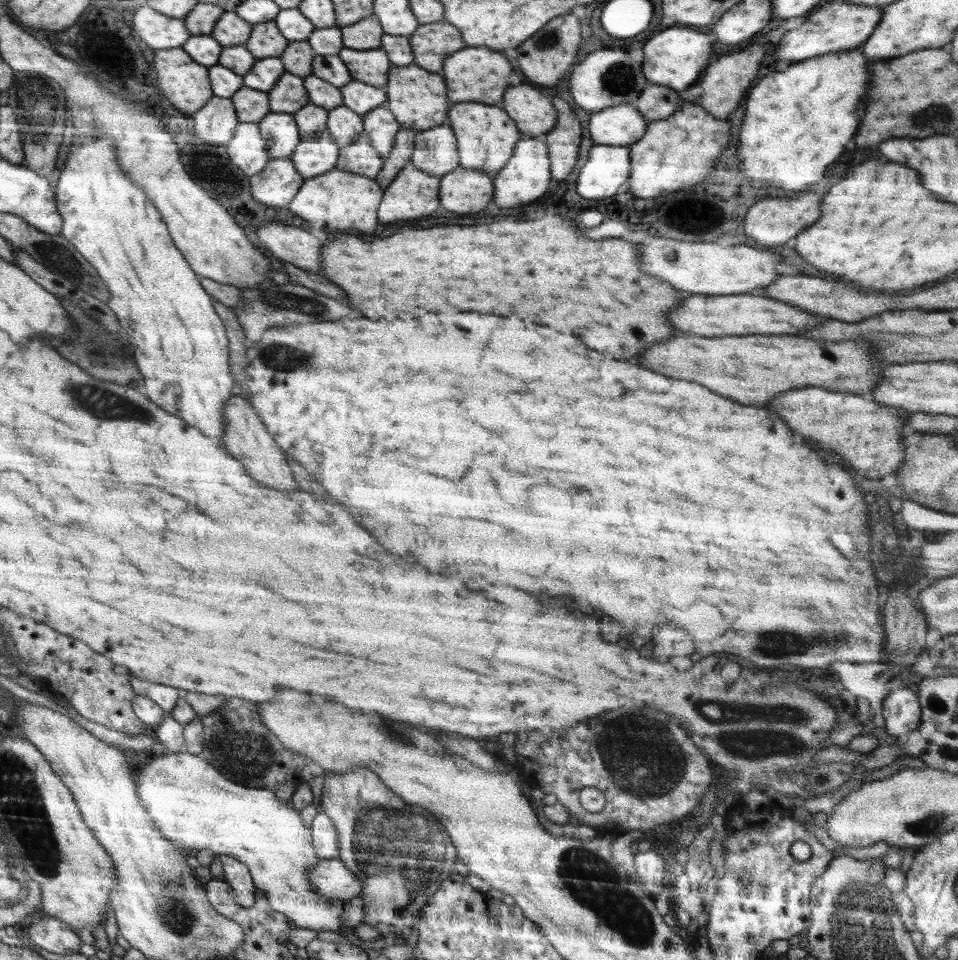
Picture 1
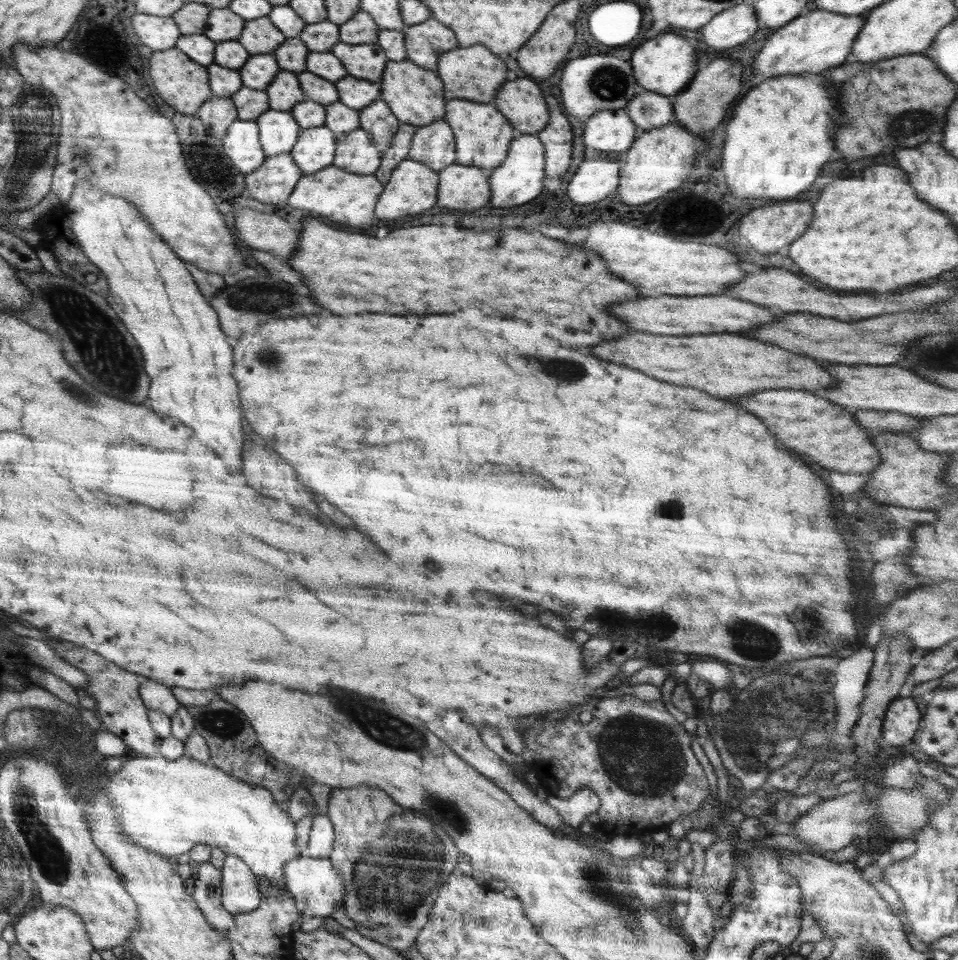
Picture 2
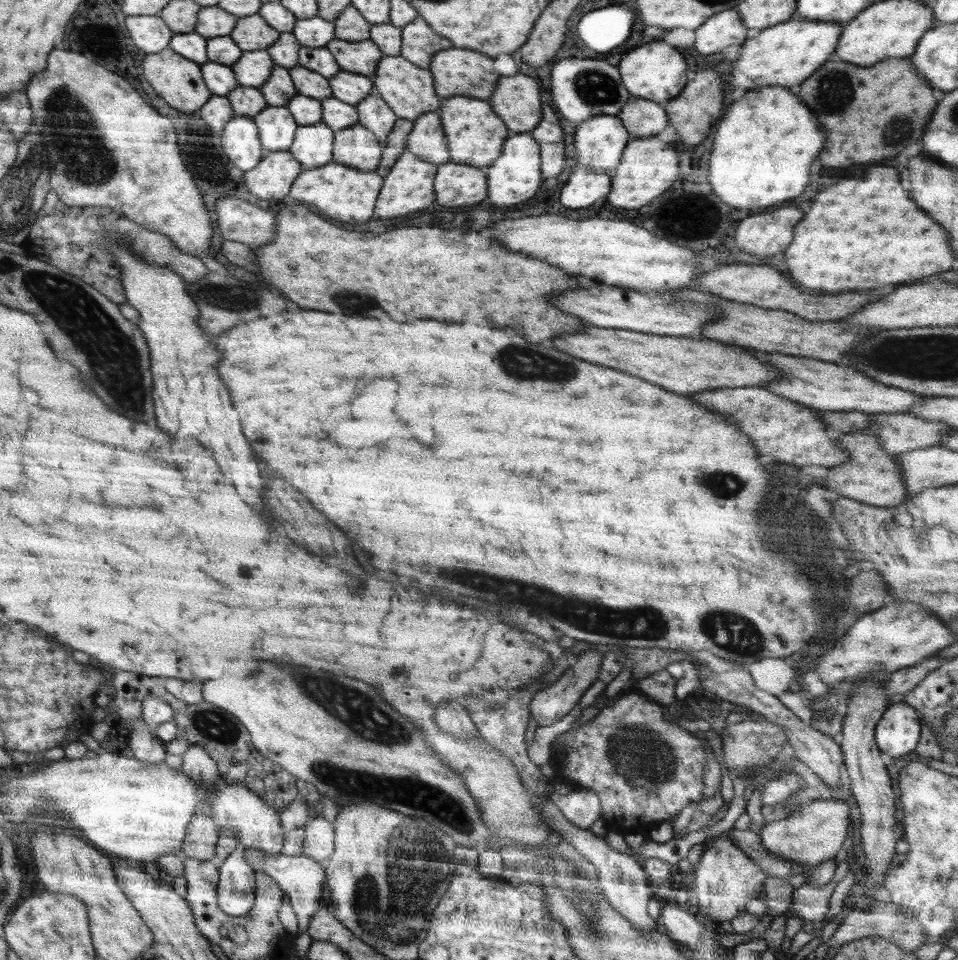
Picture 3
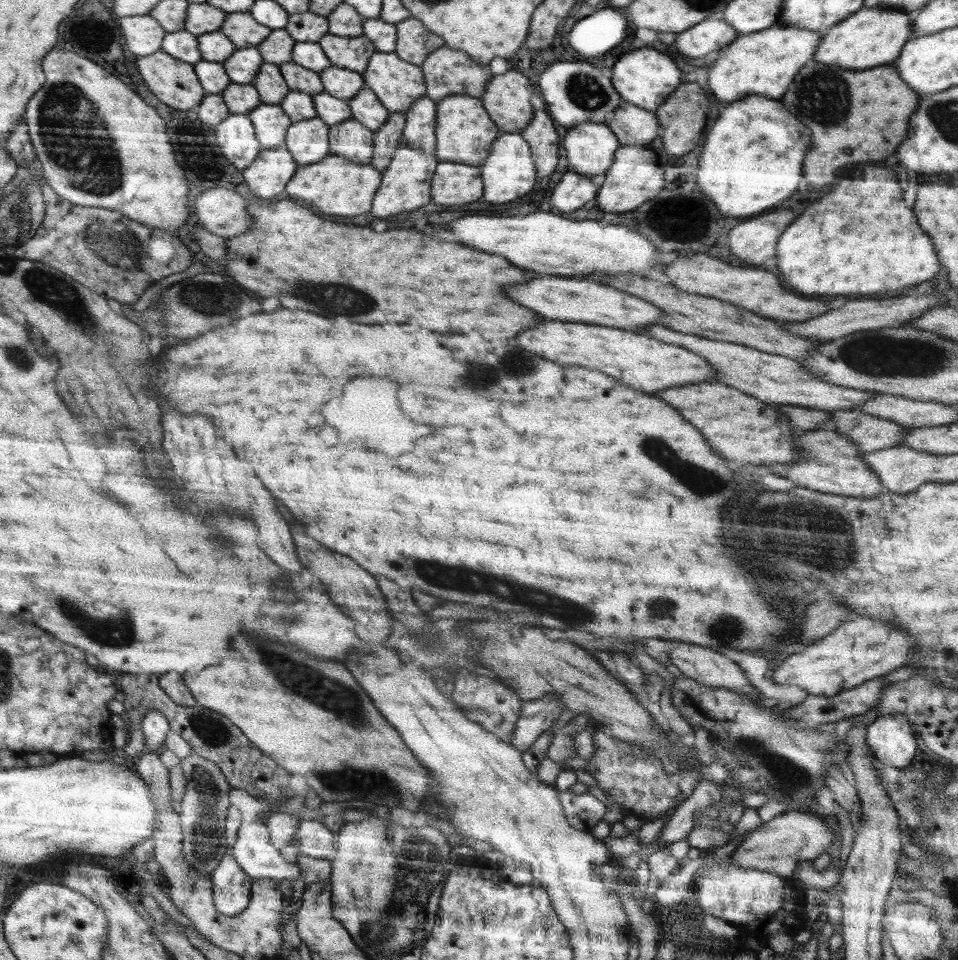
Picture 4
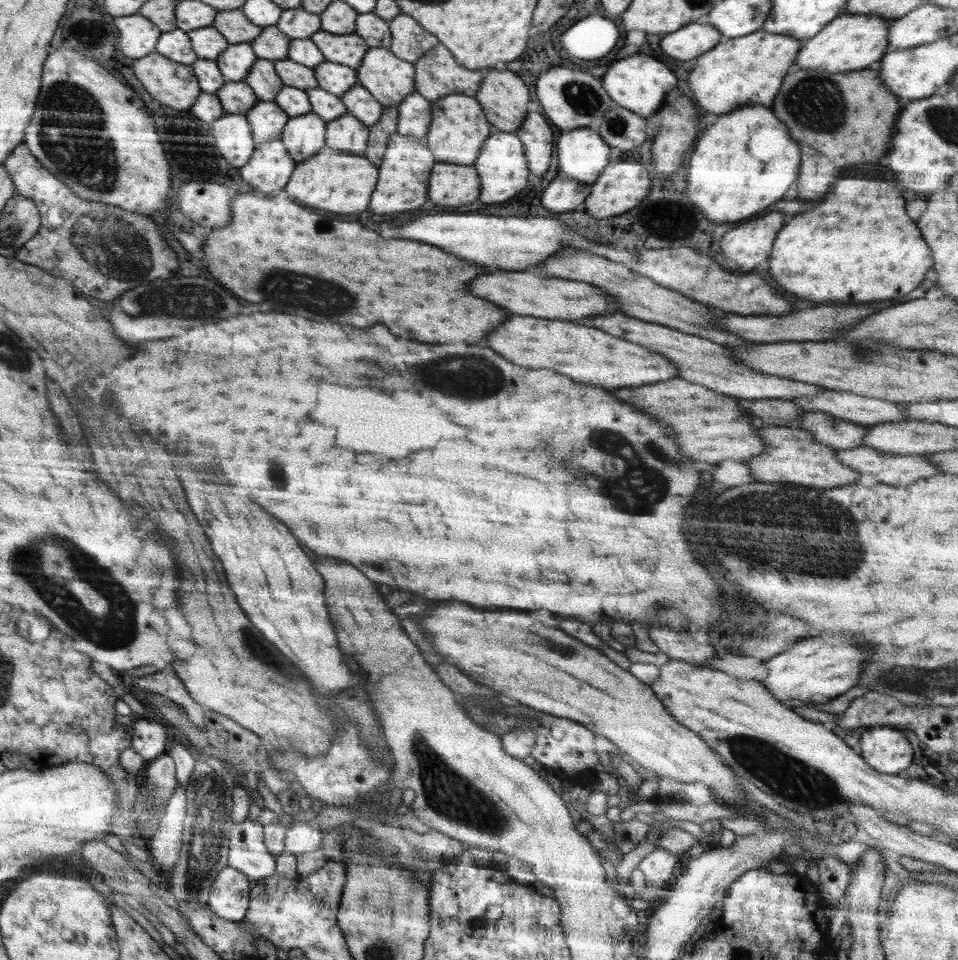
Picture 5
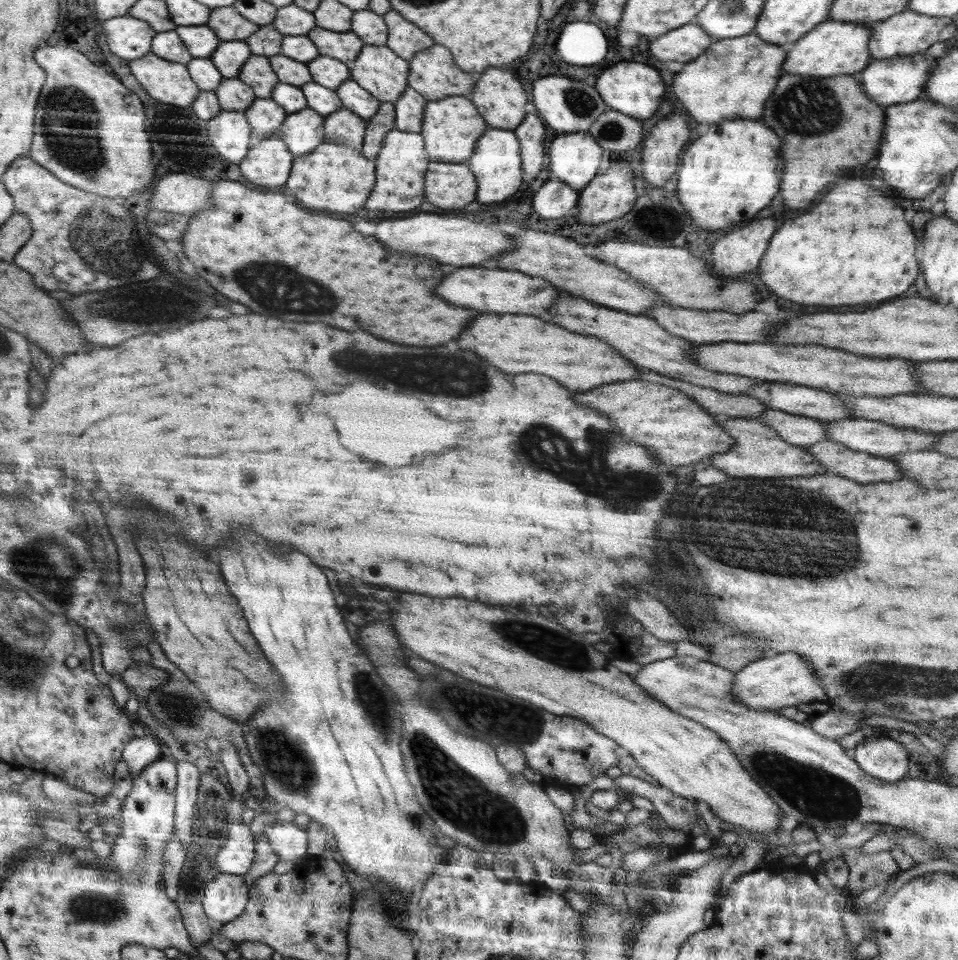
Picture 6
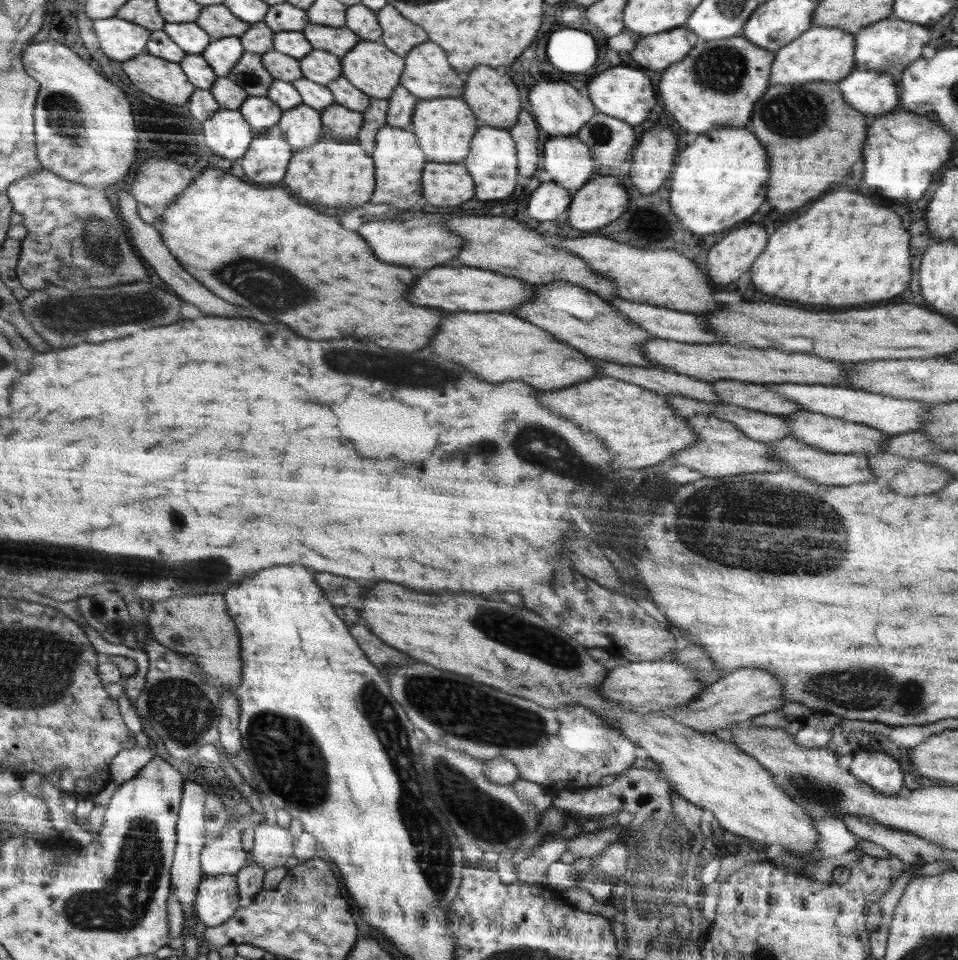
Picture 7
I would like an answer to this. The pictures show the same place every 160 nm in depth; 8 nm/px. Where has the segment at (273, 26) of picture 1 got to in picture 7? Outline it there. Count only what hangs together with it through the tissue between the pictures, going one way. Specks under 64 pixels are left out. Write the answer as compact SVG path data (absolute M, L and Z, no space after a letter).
M222 3L203 7L195 23L211 35L212 41L228 36L239 37L251 27Z

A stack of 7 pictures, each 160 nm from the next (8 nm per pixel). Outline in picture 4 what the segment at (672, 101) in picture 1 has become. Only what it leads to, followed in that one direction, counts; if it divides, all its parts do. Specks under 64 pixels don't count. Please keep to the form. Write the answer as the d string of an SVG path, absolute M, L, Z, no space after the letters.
M626 102L611 112L604 123L616 135L620 146L650 144L661 130L655 111Z

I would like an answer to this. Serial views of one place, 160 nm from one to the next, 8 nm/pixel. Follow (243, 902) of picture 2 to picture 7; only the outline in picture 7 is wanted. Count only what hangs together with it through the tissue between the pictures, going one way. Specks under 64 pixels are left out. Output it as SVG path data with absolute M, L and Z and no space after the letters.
M236 875L204 876L197 887L195 909L207 927L215 927L238 911L238 900Z

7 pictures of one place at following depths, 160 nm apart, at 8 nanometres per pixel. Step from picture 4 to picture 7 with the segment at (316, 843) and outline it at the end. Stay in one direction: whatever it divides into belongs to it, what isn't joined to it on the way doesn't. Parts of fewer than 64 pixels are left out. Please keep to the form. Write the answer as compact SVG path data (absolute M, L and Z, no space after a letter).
M263 822L255 827L254 846L247 853L247 860L250 863L259 864L264 872L267 870L283 867L284 863L295 852L295 840L287 828L280 827L278 823Z

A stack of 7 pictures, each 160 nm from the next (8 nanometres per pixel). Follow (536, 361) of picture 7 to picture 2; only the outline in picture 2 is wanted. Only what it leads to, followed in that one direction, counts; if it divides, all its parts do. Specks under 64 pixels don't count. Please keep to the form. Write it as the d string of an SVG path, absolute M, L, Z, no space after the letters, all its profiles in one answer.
M630 332L618 340L596 346L594 356L612 360L614 364L640 368L642 372L648 372L648 376L656 376L660 380L668 380L680 386L686 384L720 398L736 398L742 394L768 390L768 388L818 390L818 388L828 388L836 384L836 380L832 380L832 375L826 372L814 358L800 356L800 354L776 348L772 344L760 344L758 340L736 336L736 334L656 336L648 332Z

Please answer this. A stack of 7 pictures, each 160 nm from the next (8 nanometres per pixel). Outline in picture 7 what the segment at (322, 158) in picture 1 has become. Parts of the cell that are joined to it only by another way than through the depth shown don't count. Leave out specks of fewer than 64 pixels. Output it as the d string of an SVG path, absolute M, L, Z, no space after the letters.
M307 104L283 111L278 126L294 151L312 147L322 138L322 112Z

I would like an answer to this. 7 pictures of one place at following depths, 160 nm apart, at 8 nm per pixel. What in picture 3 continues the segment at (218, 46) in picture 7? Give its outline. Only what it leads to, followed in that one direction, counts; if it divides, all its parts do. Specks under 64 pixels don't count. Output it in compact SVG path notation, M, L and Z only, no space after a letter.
M267 49L243 51L243 56L232 64L236 80L242 86L259 88L271 75L274 66Z

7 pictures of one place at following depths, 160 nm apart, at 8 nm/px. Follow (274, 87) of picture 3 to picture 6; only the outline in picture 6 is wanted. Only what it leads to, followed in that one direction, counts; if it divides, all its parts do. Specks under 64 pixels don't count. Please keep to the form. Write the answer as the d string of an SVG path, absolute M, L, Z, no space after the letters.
M252 55L241 68L238 79L251 85L256 98L271 98L279 78L272 70L269 57Z

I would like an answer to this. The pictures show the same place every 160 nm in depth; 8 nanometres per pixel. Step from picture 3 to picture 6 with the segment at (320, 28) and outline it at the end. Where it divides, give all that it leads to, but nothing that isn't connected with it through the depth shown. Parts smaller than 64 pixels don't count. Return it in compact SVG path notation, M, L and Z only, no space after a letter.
M293 2L286 7L277 8L276 16L271 22L274 28L283 35L302 36L316 27L313 12L308 12Z

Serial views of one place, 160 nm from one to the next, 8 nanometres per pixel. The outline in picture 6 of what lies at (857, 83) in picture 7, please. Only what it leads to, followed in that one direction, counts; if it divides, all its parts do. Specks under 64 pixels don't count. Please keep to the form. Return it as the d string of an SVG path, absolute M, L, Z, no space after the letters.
M926 51L902 57L888 57L870 62L864 70L856 74L864 94L882 107L910 103L920 98L927 80L932 74L933 66L937 63L936 57Z

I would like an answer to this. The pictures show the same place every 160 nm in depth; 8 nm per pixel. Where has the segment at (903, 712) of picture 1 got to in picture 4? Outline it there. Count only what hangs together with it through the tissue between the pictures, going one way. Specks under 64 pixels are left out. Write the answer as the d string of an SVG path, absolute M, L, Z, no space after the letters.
M898 714L877 717L866 730L866 744L881 763L903 769L914 759L916 733L908 717Z

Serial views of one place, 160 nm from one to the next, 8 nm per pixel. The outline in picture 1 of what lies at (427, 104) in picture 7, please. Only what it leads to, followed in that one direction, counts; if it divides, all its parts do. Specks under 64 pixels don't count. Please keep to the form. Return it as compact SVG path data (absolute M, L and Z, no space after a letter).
M456 104L452 106L452 116L448 120L460 136L460 166L462 168L476 168L488 175L494 176L506 166L506 162L512 158L512 152L516 148L516 142L520 140L520 134L510 120L510 116L498 108L498 106L486 106L486 104Z

